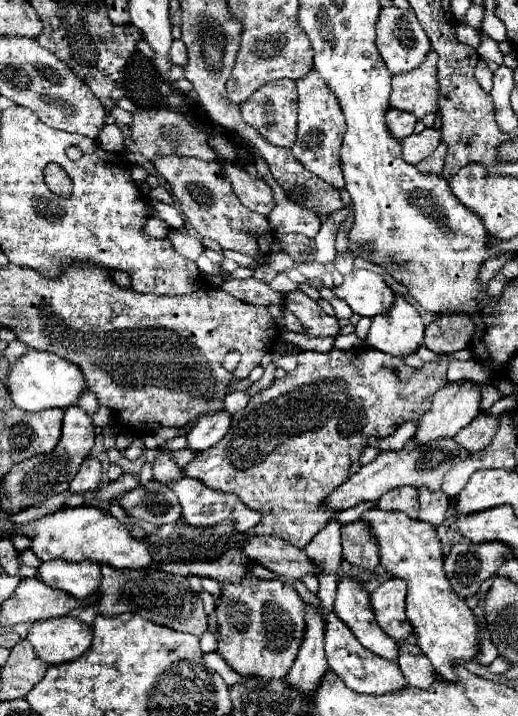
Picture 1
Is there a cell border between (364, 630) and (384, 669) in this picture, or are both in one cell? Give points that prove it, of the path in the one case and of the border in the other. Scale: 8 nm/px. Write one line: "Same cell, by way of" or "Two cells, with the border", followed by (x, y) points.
Two cells, with the border (333, 612), (345, 623), (350, 632), (354, 634), (354, 638), (357, 638), (363, 647), (372, 651), (376, 656), (396, 662)

